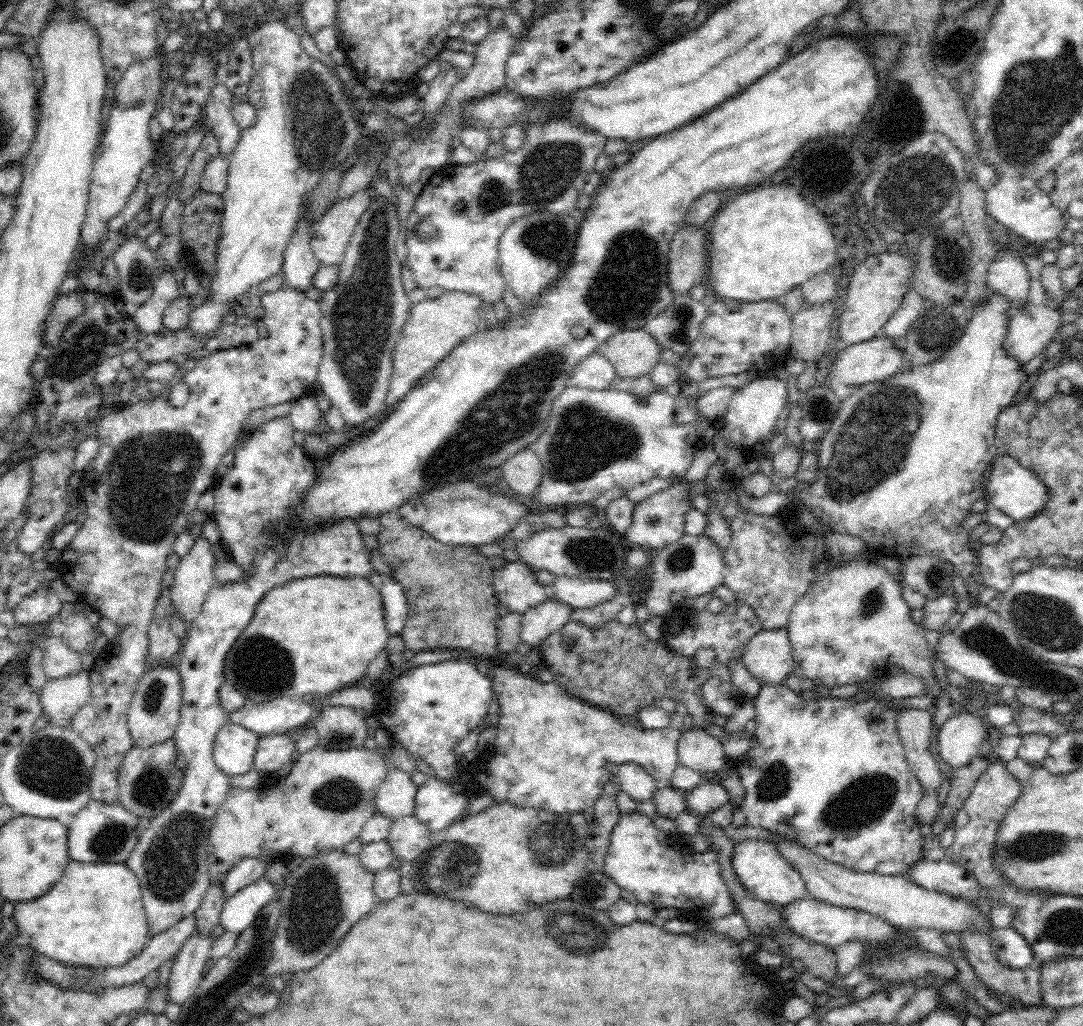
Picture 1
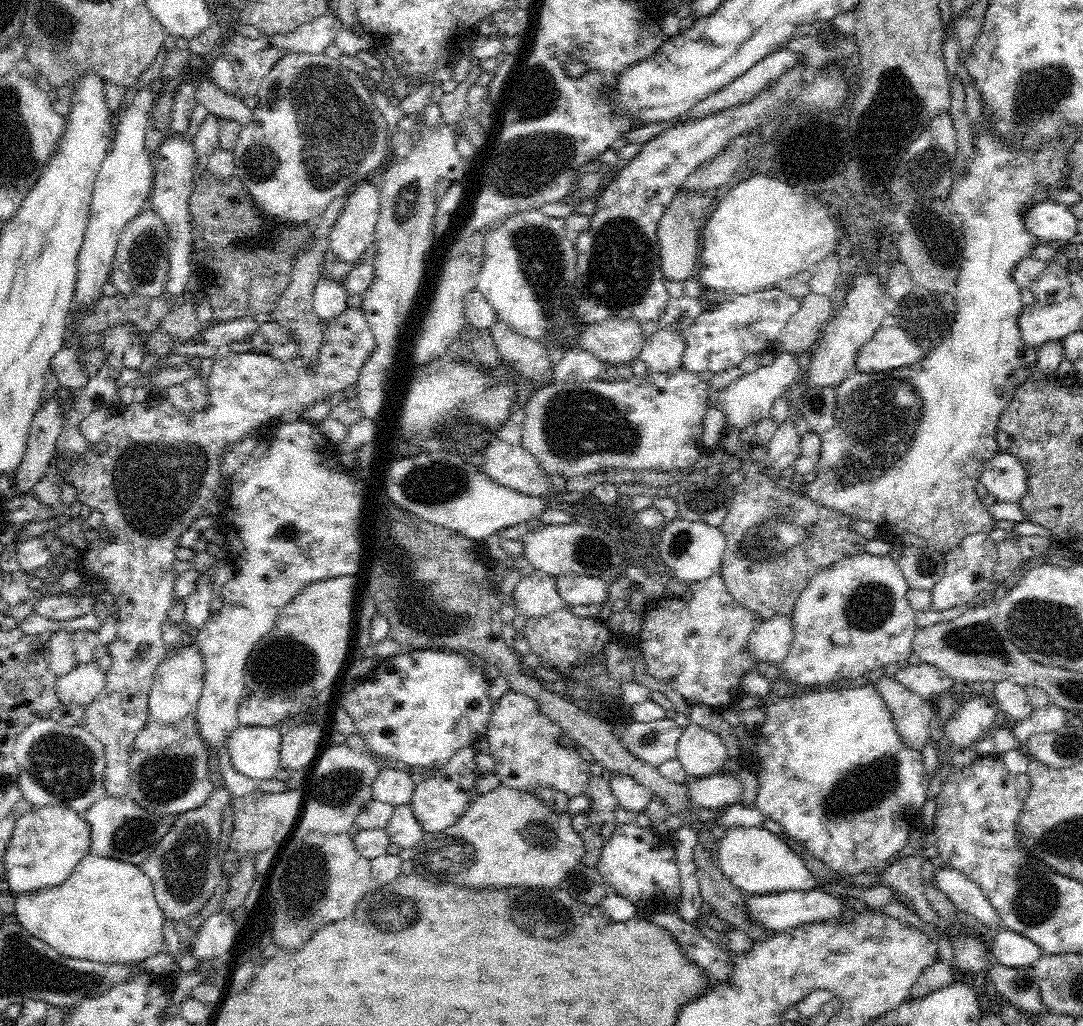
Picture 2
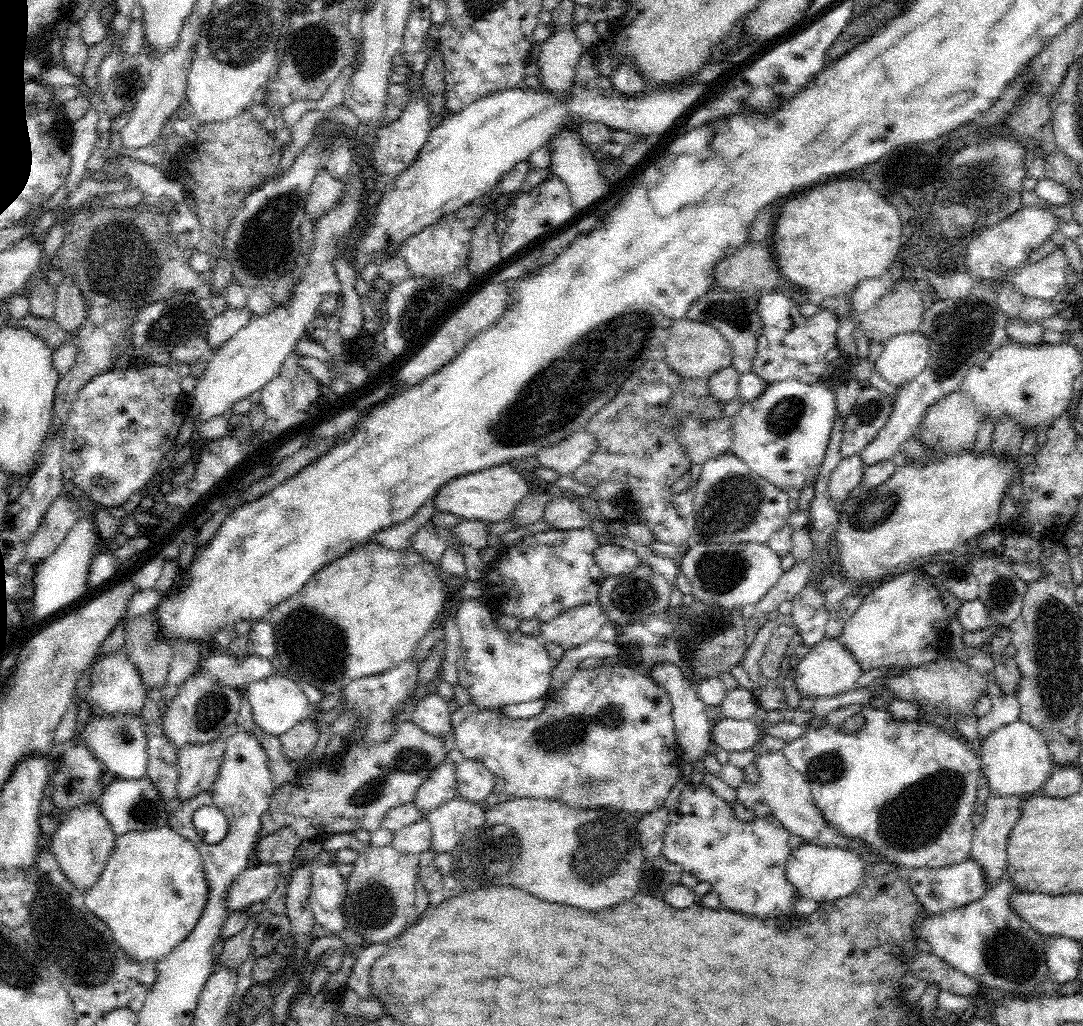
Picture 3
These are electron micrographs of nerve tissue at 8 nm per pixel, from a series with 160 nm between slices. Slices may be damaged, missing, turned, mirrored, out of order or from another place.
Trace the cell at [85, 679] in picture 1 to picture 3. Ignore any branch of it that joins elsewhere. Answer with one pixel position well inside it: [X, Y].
[116, 687]

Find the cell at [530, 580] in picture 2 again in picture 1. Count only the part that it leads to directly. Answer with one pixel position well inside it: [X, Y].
[543, 620]

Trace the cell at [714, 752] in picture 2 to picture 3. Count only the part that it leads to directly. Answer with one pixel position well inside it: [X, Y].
[732, 736]

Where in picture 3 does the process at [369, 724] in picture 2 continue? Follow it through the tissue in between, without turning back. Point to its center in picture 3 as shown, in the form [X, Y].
[499, 668]

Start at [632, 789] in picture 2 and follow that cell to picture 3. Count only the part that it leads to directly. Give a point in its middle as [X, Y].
[693, 730]

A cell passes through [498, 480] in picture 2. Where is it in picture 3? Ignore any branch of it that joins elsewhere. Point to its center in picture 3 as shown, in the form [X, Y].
[575, 449]

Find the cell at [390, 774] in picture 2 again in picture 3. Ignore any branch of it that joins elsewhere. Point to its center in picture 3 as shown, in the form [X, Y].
[440, 786]

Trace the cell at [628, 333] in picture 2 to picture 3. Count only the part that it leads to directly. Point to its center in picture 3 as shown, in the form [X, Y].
[696, 350]

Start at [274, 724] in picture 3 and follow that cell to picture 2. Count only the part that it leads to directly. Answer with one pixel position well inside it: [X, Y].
[255, 751]

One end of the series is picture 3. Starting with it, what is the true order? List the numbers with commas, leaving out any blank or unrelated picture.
3, 1, 2

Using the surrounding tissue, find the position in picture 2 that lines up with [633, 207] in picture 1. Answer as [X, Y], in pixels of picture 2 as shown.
[619, 203]

